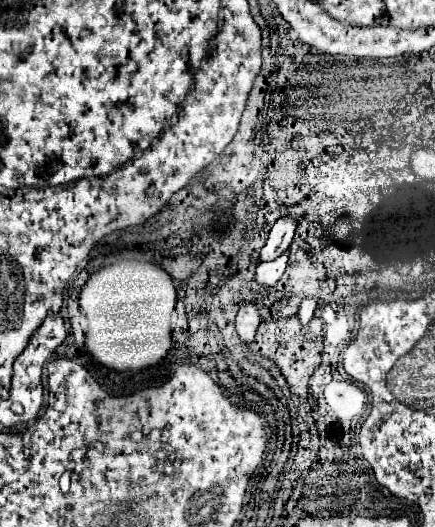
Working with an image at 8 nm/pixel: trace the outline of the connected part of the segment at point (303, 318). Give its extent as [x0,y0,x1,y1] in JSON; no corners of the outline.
[297,298,317,324]

